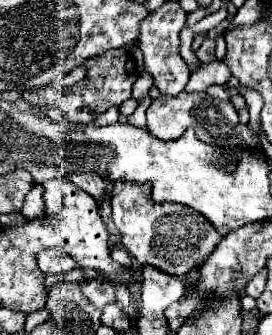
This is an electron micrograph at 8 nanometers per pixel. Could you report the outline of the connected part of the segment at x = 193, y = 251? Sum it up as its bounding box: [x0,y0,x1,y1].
[110,180,222,280]

